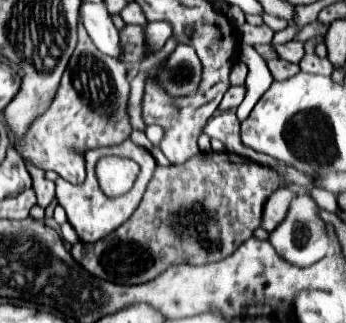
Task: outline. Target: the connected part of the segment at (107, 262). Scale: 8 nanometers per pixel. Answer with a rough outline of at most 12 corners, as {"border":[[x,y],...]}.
{"border":[[231,152],[157,166],[131,218],[73,244],[143,284],[253,236],[277,172]]}

